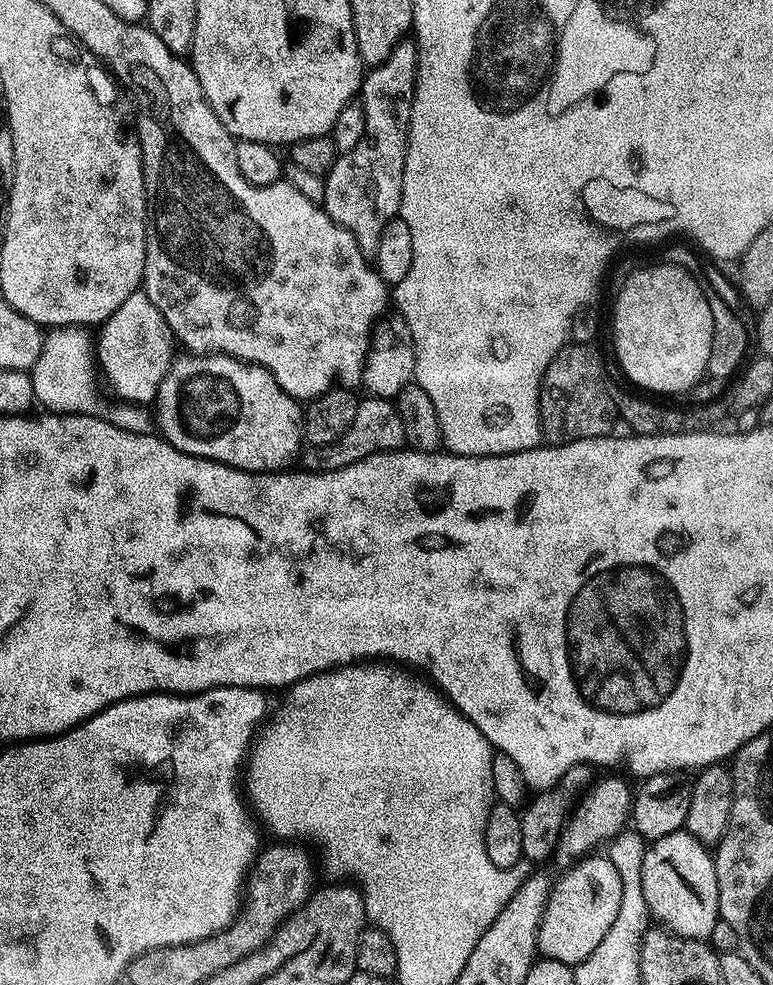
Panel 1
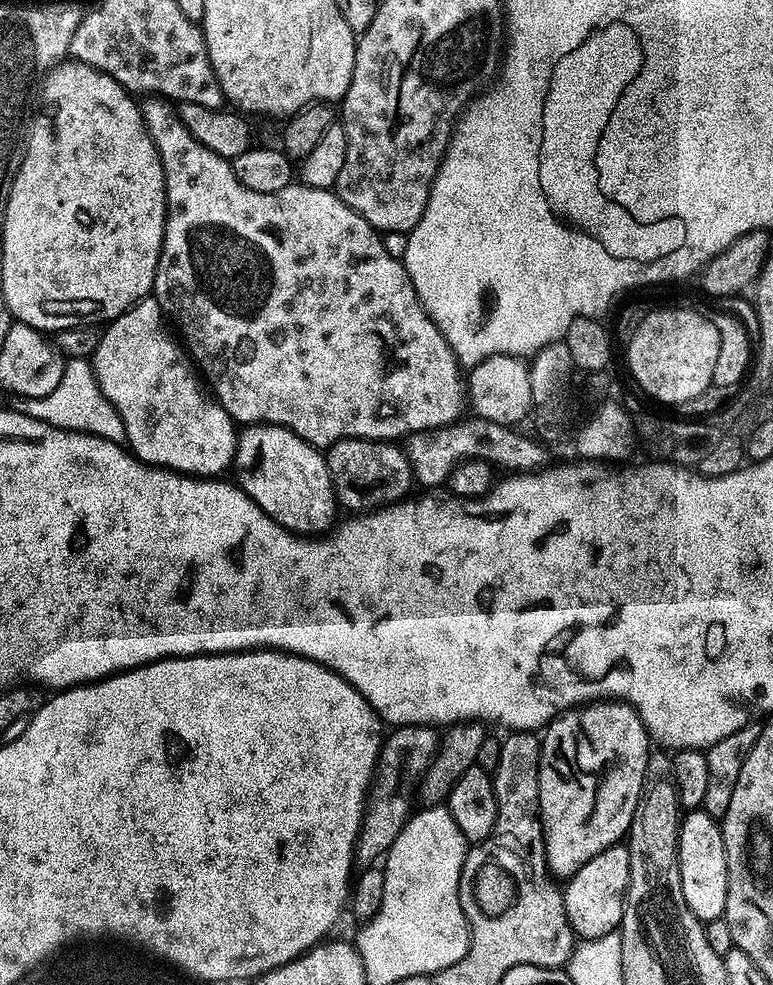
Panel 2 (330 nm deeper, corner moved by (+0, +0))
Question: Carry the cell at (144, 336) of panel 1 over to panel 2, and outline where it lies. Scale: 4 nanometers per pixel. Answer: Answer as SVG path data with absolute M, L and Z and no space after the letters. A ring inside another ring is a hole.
M145 298L135 304L133 308L127 308L119 318L111 321L100 332L100 341L95 350L92 351L90 357L90 363L96 375L96 381L102 390L102 394L116 407L118 414L122 418L122 422L126 426L126 434L128 435L126 444L133 456L137 456L144 464L154 464L161 468L170 468L174 472L184 473L185 476L195 476L197 478L219 477L221 474L227 473L224 472L227 468L229 471L233 467L236 458L237 425L234 423L230 413L220 405L220 401L202 383L201 377L198 375L197 369L194 367L193 361L190 359L187 351L179 343L176 345L172 341L171 334L164 329L164 320L166 321L166 316L165 313L160 311L159 302L154 298Z

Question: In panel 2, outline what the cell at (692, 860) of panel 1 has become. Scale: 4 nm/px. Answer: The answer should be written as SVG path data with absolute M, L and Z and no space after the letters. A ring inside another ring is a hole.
M692 810L680 822L680 873L686 906L702 922L721 919L728 893L728 863L721 825L703 810Z

